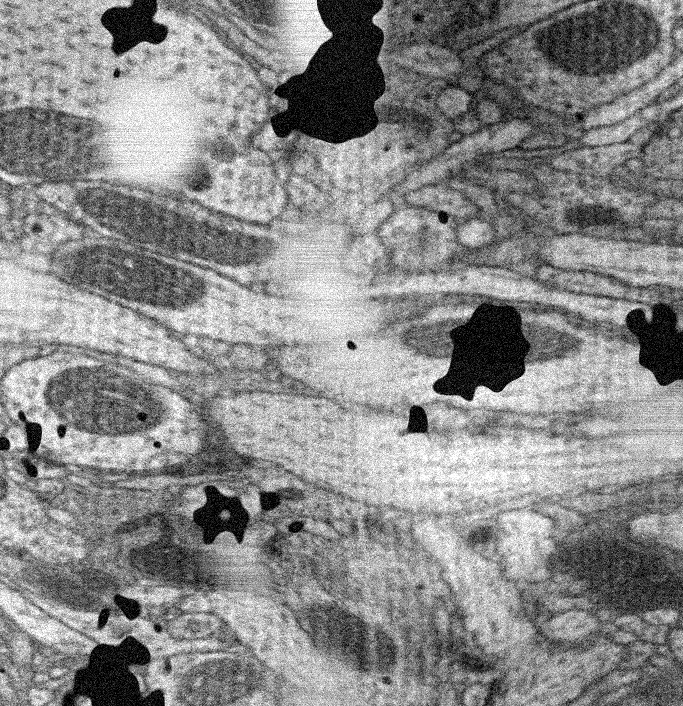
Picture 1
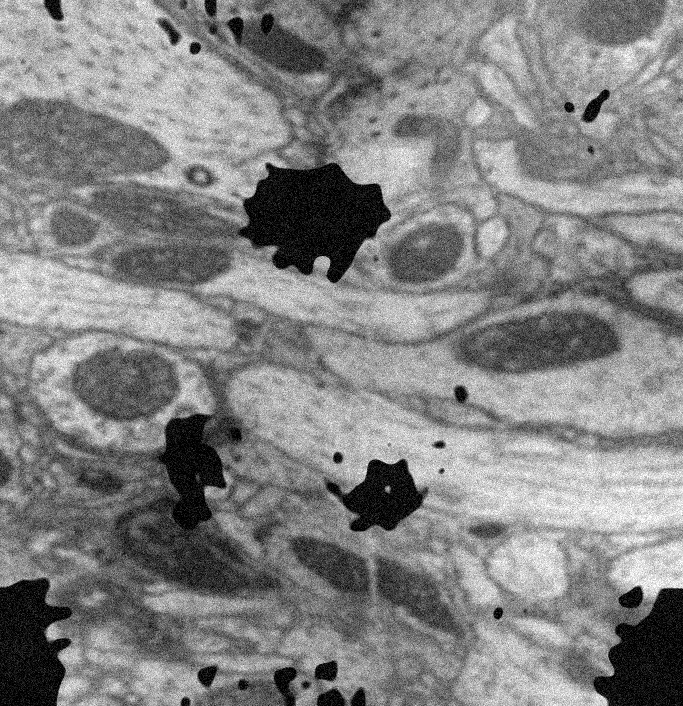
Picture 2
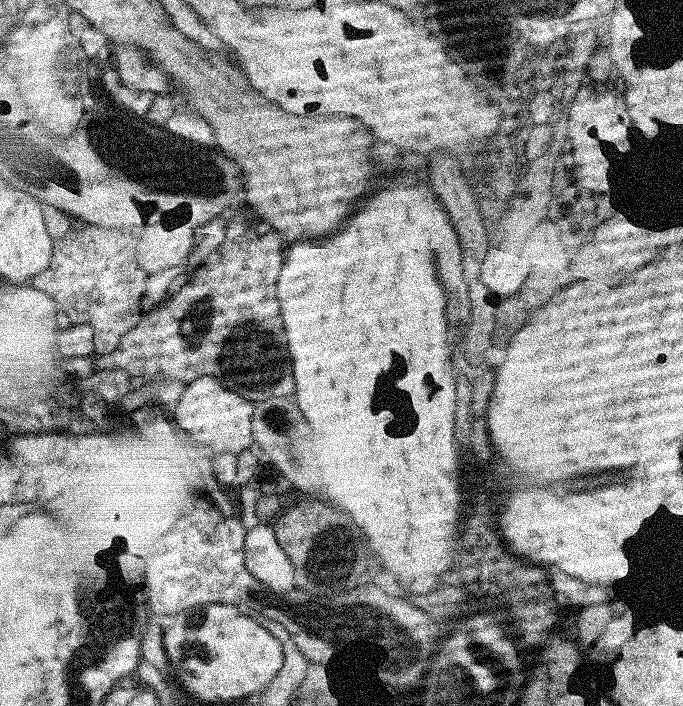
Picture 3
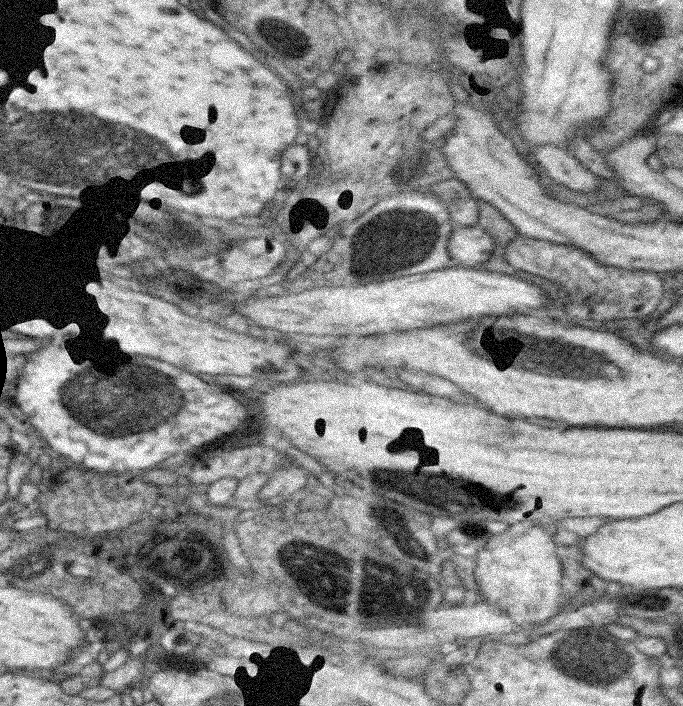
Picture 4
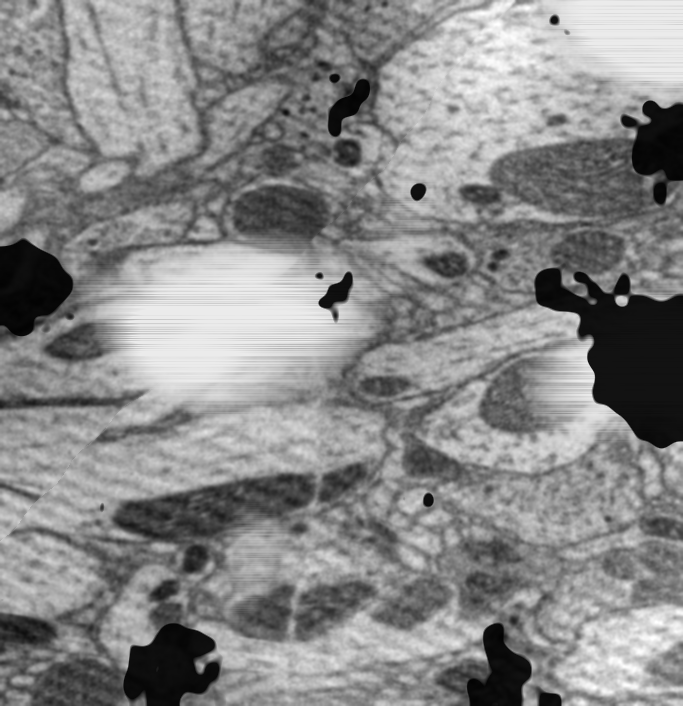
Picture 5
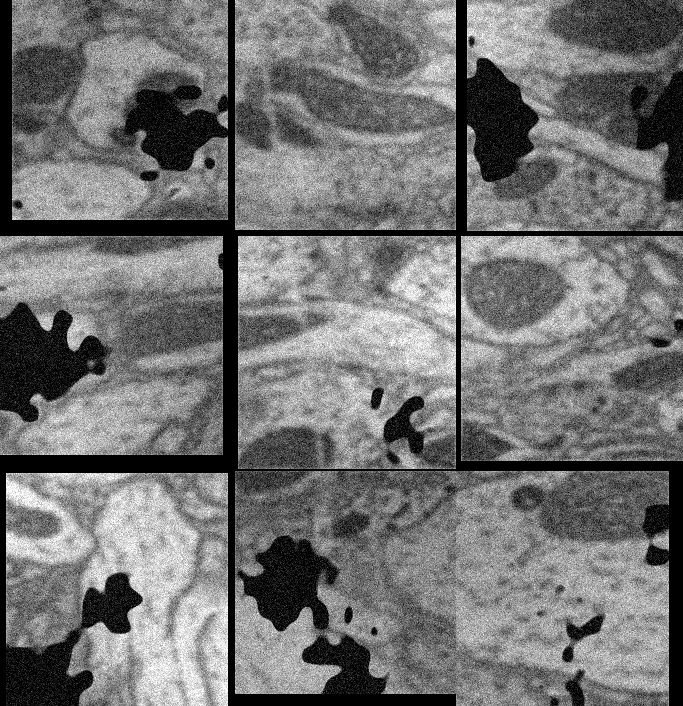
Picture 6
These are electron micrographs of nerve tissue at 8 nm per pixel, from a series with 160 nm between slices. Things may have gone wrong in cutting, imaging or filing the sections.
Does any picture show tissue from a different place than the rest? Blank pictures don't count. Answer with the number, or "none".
3

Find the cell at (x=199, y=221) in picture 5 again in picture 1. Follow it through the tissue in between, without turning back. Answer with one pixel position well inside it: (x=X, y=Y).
(x=476, y=234)

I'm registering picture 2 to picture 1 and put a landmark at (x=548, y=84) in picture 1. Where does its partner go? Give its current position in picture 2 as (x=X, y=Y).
(x=561, y=66)

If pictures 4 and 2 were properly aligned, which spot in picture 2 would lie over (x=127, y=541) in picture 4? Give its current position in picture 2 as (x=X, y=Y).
(x=121, y=531)

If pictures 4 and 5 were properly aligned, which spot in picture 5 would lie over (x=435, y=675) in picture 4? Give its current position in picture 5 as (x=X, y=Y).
(x=217, y=699)

